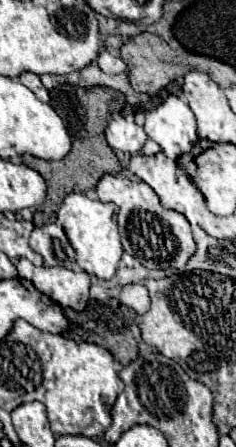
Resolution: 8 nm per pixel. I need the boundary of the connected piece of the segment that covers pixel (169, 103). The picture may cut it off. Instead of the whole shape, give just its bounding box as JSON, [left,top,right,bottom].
[144,95,198,159]

